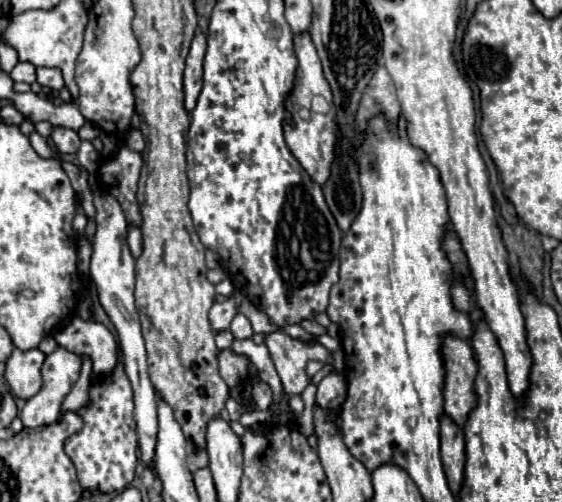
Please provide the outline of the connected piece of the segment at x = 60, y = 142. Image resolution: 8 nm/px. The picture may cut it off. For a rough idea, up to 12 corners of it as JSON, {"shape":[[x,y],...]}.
{"shape":[[53,128],[61,154],[75,154],[81,138],[67,128]]}

